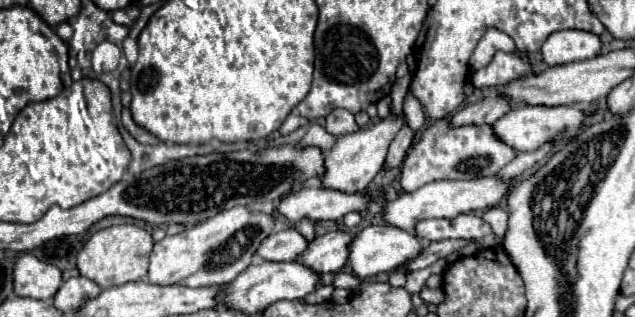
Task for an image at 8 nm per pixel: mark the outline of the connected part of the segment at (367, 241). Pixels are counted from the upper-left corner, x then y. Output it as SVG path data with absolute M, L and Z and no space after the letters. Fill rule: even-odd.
M371 225L355 235L355 239L351 243L349 265L353 267L355 275L361 279L375 277L379 273L393 273L393 271L405 267L405 263L417 259L421 255L423 247L425 247L423 241L415 233L397 229L393 225Z

